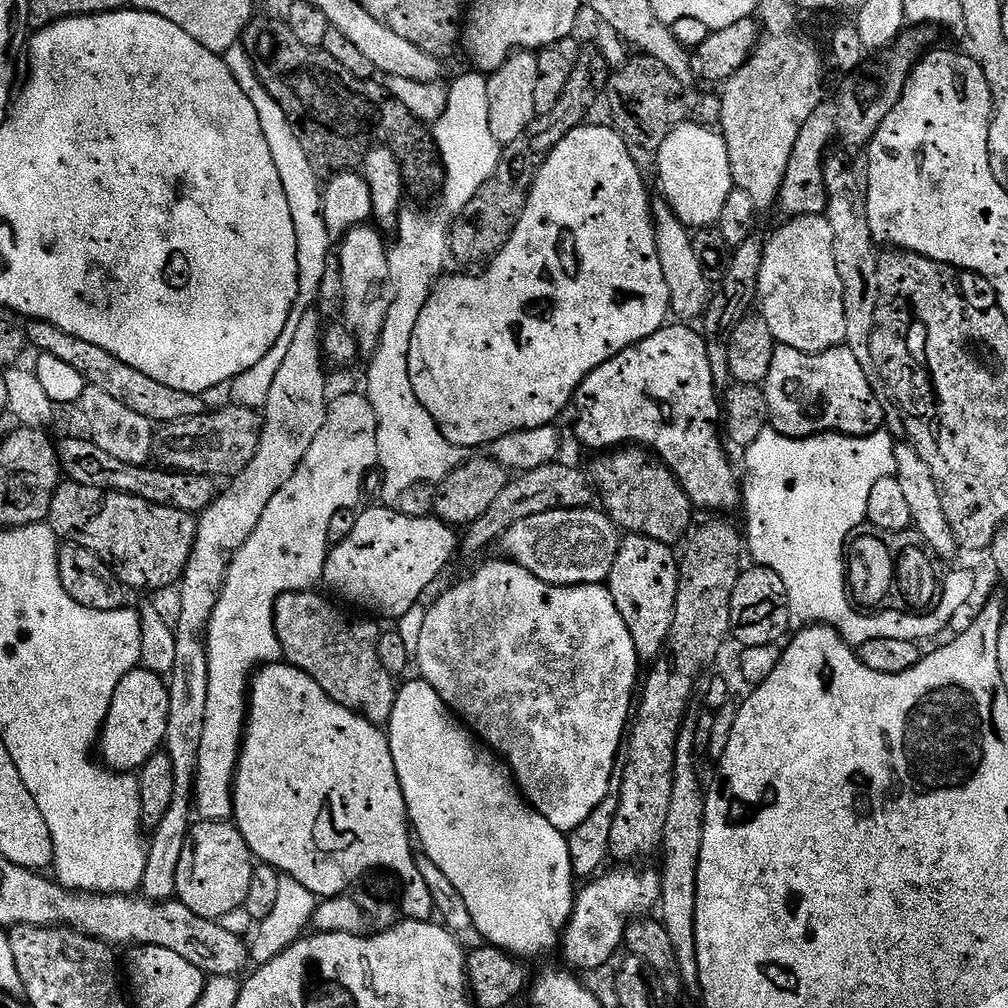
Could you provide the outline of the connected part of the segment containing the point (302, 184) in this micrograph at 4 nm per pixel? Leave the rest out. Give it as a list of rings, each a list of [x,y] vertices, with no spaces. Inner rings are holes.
[[[268,112],[268,116],[264,116],[264,120],[268,120],[268,136],[266,142],[270,148],[270,154],[274,160],[274,166],[278,166],[278,174],[282,180],[282,190],[286,192],[286,202],[290,202],[290,214],[294,218],[294,230],[296,231],[296,241],[298,242],[298,262],[300,269],[298,270],[298,298],[294,302],[294,306],[290,310],[290,318],[286,322],[286,333],[292,336],[298,330],[298,325],[302,323],[302,314],[313,311],[316,295],[320,292],[320,272],[316,268],[308,268],[311,264],[316,264],[320,260],[320,236],[322,237],[322,184],[318,179],[316,172],[310,166],[310,162],[306,158],[306,150],[302,150],[302,146],[298,142],[298,138],[294,134],[292,128],[284,128],[284,121],[287,120],[286,114],[283,116],[272,116],[272,112]]]

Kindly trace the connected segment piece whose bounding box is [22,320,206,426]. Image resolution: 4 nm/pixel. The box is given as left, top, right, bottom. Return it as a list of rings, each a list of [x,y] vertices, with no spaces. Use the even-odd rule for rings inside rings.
[[[34,320],[25,325],[22,331],[27,343],[31,347],[33,344],[37,348],[35,350],[37,353],[62,358],[62,362],[74,366],[74,370],[78,370],[78,374],[82,374],[84,381],[91,387],[100,388],[106,394],[110,394],[110,398],[118,398],[122,406],[130,406],[134,414],[142,414],[142,418],[151,420],[153,425],[167,426],[177,424],[180,420],[205,415],[206,407],[204,408],[203,402],[200,401],[203,399],[199,395],[162,386],[162,382],[154,382],[154,378],[134,370],[134,366],[126,366],[126,362],[114,358],[106,350],[90,346],[90,342],[82,342],[53,327],[52,324],[45,324],[43,320]]]

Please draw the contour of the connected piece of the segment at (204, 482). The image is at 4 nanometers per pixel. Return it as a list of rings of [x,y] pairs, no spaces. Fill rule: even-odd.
[[[72,436],[69,440],[62,442],[59,441],[58,444],[60,470],[71,483],[78,486],[94,486],[98,490],[107,492],[130,494],[134,498],[142,498],[146,502],[166,506],[170,510],[182,510],[194,517],[199,517],[200,513],[205,512],[212,504],[214,499],[213,481],[209,477],[118,462],[118,458],[106,454],[106,450],[102,450],[102,446],[98,446],[92,440],[77,436]]]

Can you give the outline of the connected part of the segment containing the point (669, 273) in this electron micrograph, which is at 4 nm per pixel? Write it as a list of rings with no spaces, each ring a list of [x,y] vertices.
[[[652,200],[652,223],[656,225],[656,245],[658,246],[658,262],[662,262],[662,274],[666,278],[666,286],[670,290],[670,312],[677,321],[696,322],[705,315],[710,303],[708,292],[708,276],[704,273],[704,264],[700,261],[700,252],[692,241],[693,233],[674,214],[667,200]]]

